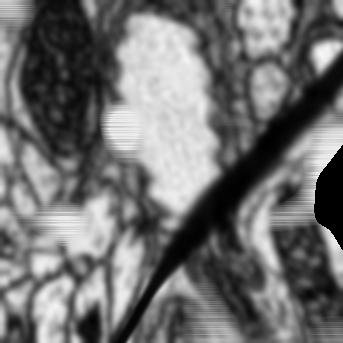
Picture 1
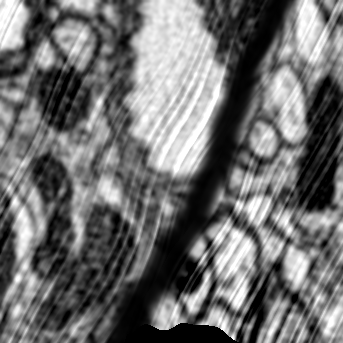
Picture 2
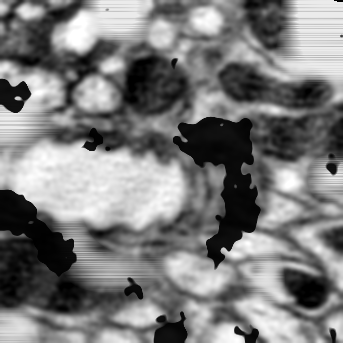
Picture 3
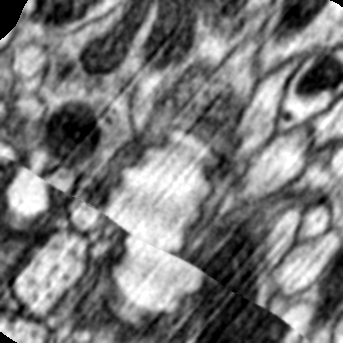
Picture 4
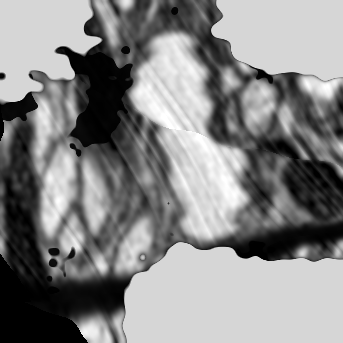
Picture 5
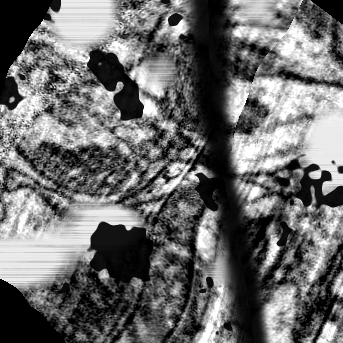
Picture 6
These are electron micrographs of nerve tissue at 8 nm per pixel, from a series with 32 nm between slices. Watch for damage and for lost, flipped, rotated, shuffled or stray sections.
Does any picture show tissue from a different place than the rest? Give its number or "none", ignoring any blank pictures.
6

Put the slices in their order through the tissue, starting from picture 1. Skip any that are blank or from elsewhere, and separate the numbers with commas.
1, 2, 4, 3, 5

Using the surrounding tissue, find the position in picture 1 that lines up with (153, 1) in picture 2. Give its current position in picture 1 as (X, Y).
(185, 28)

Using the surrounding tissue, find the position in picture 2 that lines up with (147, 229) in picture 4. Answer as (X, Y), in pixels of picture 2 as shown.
(185, 68)

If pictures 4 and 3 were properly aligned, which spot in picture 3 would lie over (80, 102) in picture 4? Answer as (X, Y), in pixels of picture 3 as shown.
(188, 80)

